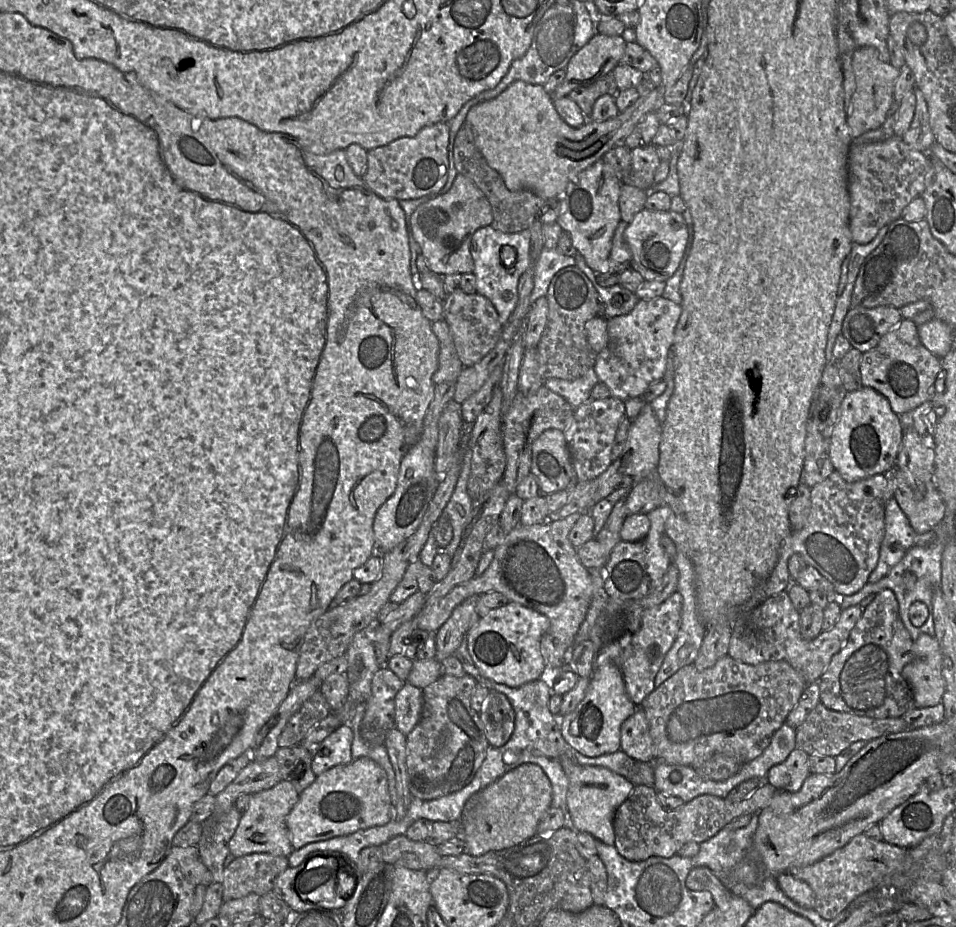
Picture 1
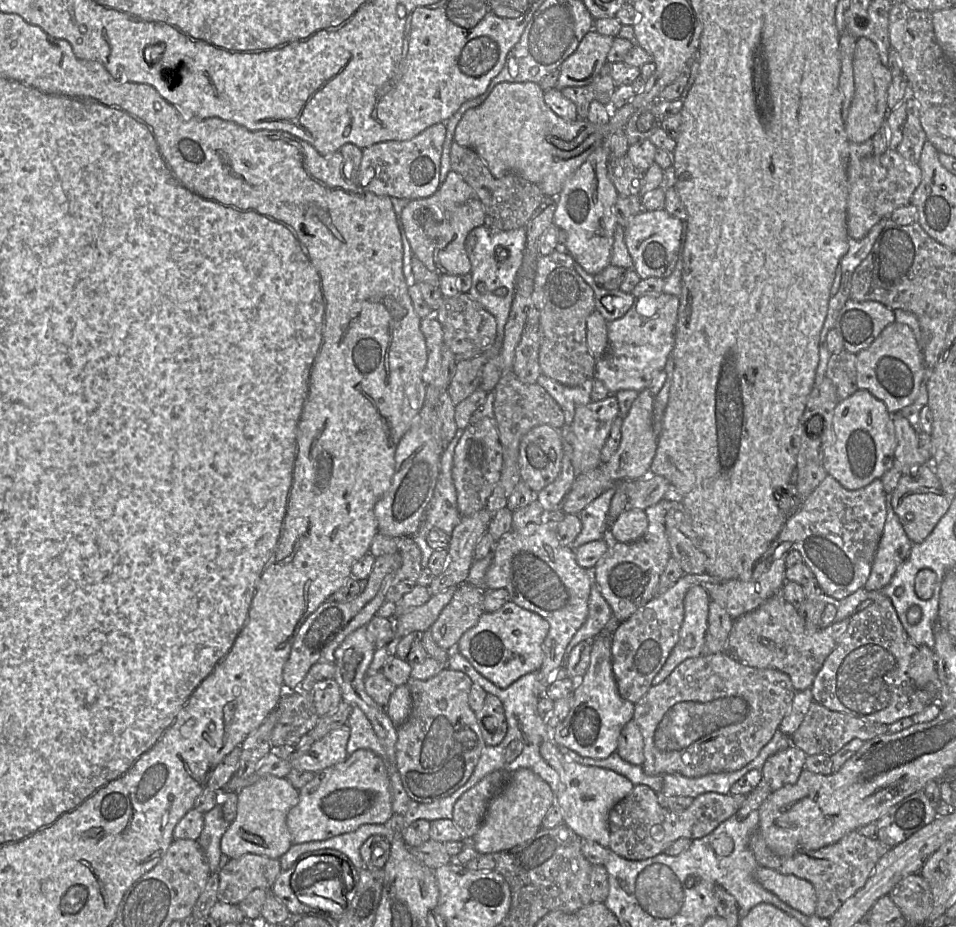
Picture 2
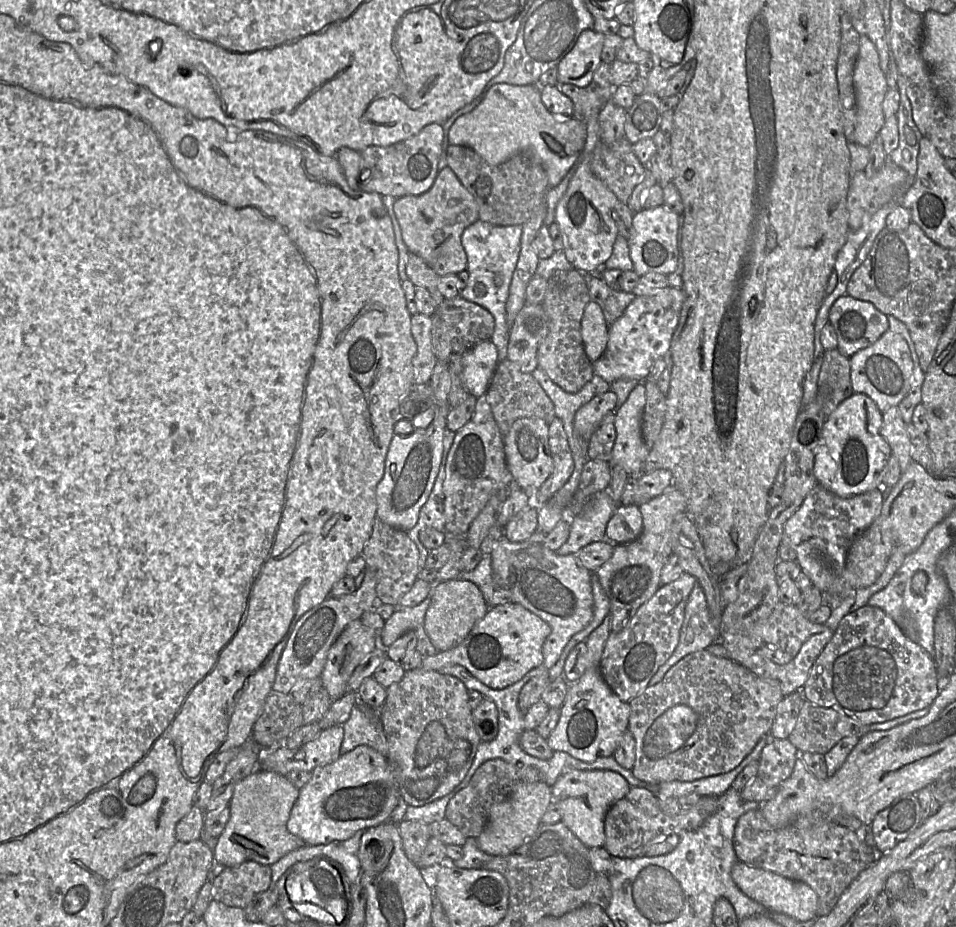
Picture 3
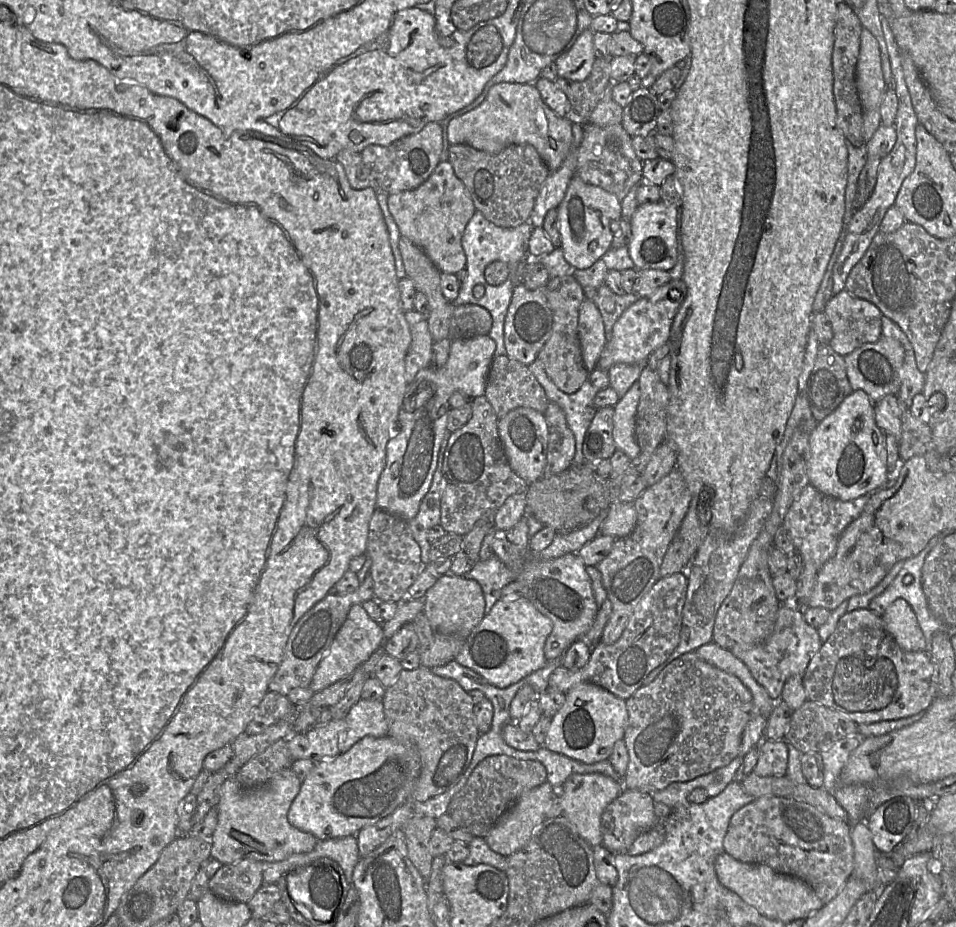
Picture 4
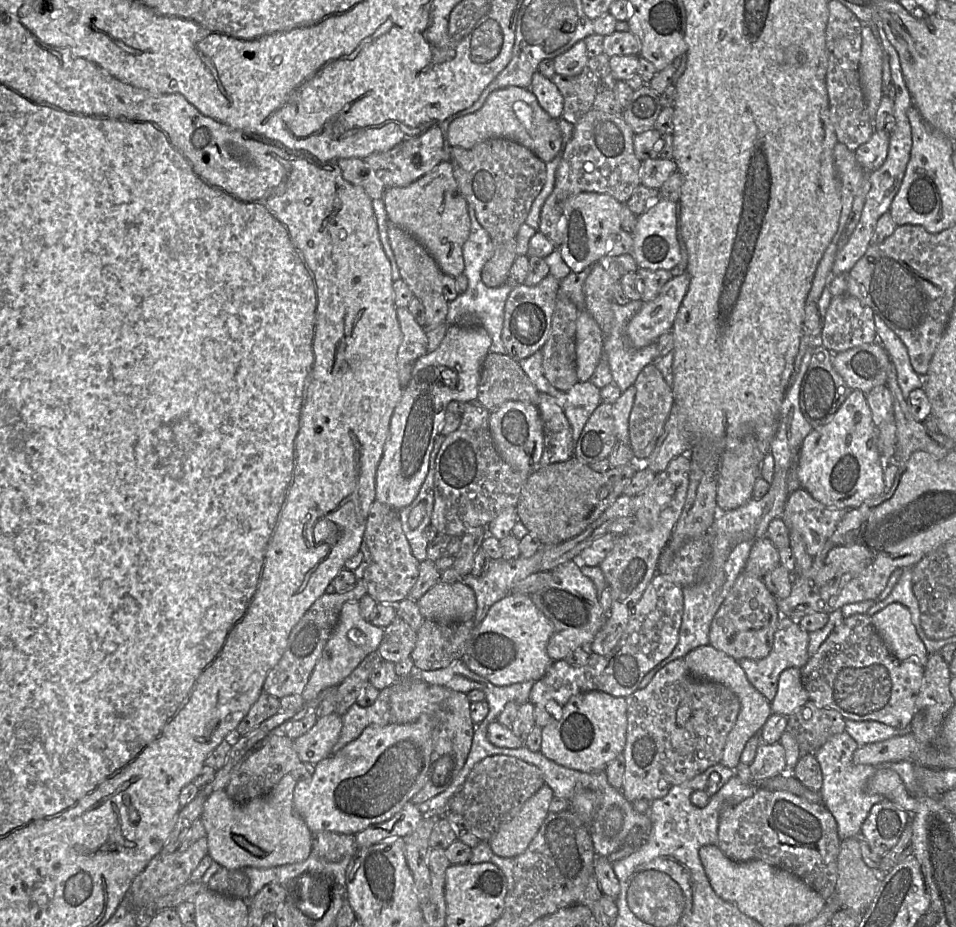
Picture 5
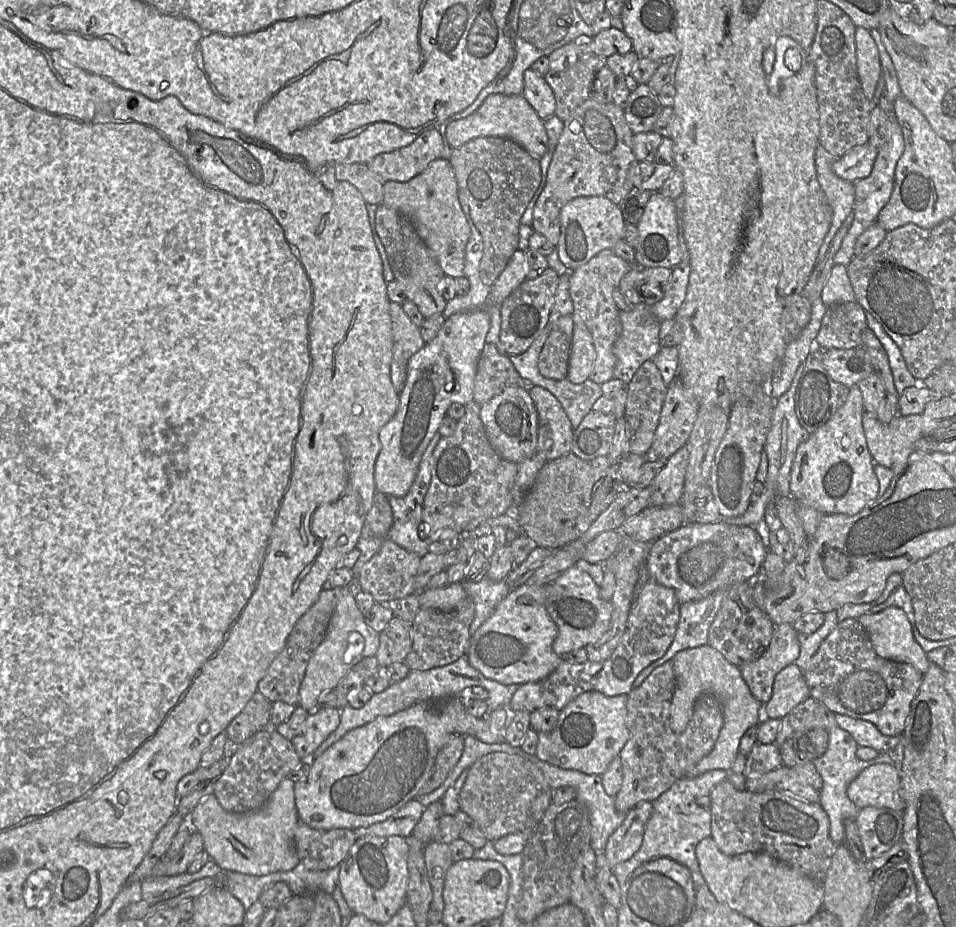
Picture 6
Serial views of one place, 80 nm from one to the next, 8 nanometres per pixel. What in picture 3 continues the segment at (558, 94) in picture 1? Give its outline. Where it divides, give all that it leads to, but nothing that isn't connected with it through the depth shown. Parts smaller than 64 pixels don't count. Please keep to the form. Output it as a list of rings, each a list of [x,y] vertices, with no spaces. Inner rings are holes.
[[[593,28],[584,30],[573,49],[558,64],[558,83],[587,86],[602,62],[605,35]]]

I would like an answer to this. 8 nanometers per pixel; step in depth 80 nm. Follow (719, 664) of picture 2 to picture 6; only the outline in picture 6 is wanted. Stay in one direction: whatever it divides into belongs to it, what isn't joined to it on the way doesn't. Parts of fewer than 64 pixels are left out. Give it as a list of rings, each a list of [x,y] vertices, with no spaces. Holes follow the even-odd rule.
[[[672,661],[656,667],[638,687],[634,687],[627,695],[626,726],[629,732],[628,740],[622,748],[619,757],[622,763],[622,785],[615,795],[615,808],[620,812],[644,801],[653,802],[668,790],[674,782],[686,777],[687,772],[703,757],[711,752],[723,726],[723,713],[720,702],[712,695],[700,696],[694,703],[692,716],[681,733],[675,733],[670,727],[671,700],[676,686],[676,678]]]

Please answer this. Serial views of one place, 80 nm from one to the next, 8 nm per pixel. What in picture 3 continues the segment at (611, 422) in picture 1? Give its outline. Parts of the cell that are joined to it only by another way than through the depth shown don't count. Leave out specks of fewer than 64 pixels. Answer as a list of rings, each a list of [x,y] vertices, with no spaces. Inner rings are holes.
[[[612,390],[603,394],[597,394],[589,402],[582,405],[576,411],[574,417],[574,429],[578,438],[588,446],[592,434],[603,417],[608,412],[615,412],[616,408],[617,396]]]

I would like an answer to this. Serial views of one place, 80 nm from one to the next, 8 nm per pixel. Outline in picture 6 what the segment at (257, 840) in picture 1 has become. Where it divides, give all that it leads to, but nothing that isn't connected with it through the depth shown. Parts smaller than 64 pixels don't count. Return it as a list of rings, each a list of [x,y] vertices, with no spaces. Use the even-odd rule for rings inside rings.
[[[283,779],[268,801],[259,809],[246,813],[231,813],[222,808],[214,795],[204,797],[191,812],[187,826],[199,832],[203,851],[223,871],[235,871],[263,876],[290,871],[300,864],[294,847],[294,832],[300,822],[295,796],[295,782]]]

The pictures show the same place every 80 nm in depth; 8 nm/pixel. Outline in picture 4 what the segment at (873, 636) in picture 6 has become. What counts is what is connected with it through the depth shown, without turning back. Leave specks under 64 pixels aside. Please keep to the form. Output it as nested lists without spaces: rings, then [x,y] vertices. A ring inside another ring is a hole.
[[[897,599],[881,615],[886,631],[904,651],[926,650],[926,640],[911,606]]]

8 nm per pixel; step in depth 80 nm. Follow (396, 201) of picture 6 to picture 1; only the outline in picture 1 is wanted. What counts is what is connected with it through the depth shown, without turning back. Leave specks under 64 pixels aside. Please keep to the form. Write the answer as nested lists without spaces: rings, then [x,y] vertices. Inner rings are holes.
[[[458,173],[446,193],[431,196],[415,209],[409,225],[429,270],[446,276],[473,272],[472,236],[479,228],[490,226],[492,220],[491,205],[484,193],[470,179]]]

